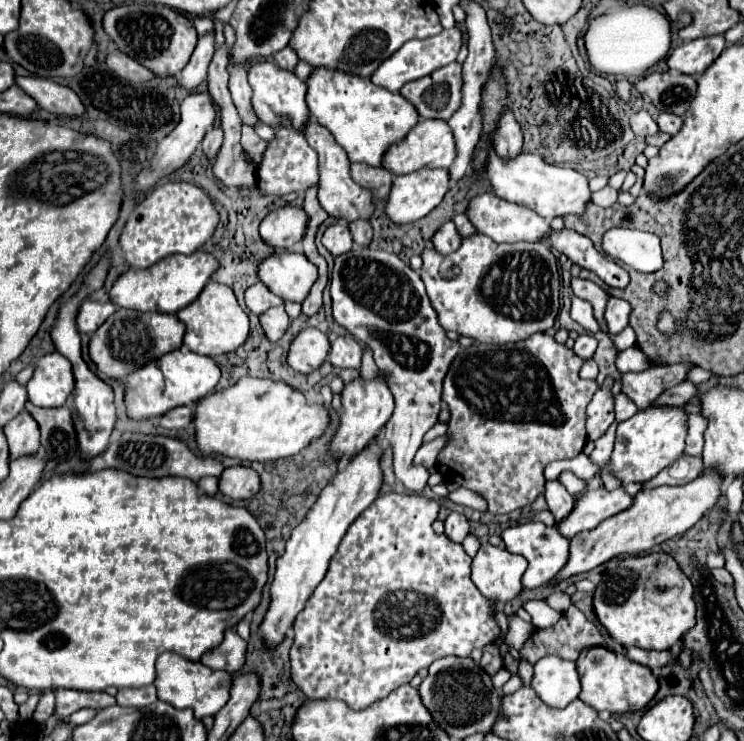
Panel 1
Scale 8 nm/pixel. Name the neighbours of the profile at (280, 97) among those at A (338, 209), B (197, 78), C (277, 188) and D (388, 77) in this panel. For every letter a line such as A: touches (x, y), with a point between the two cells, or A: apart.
A: touches (305, 125)
B: apart
C: touches (290, 126)
D: apart

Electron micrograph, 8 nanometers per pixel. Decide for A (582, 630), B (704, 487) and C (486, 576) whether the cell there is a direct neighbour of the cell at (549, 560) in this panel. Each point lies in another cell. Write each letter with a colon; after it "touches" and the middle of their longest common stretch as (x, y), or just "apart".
A: apart
B: touches (565, 562)
C: touches (521, 556)

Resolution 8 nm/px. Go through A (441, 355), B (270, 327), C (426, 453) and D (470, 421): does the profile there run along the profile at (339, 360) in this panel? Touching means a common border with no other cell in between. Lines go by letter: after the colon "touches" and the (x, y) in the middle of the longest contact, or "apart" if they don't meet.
A: touches (355, 339)
B: apart
C: apart
D: apart

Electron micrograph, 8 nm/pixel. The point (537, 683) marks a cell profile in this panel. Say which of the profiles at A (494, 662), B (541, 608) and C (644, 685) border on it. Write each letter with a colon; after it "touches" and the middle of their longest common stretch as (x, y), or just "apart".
A: apart
B: apart
C: touches (578, 679)

